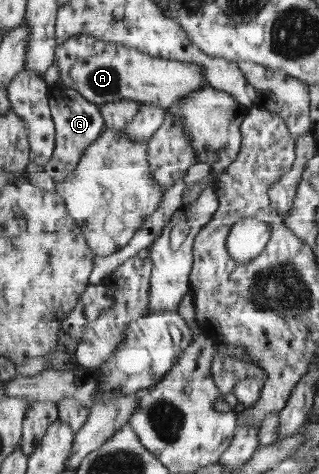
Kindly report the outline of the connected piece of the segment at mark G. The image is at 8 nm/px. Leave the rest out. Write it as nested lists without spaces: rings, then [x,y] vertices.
[[[62,83],[50,86],[51,112],[55,119],[56,147],[50,163],[45,167],[47,173],[57,184],[63,183],[78,168],[84,152],[107,127],[101,106],[88,101],[78,90],[66,87]]]

